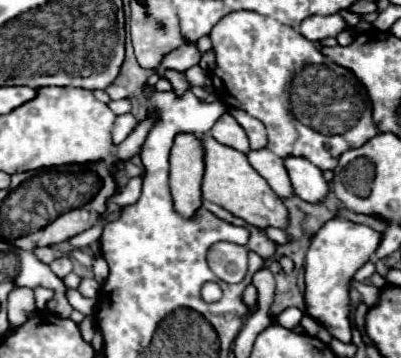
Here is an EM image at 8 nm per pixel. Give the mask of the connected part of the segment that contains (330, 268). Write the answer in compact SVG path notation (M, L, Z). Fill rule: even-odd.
M333 217L329 219L311 239L311 245L305 256L305 283L307 291L304 297L307 301L307 315L315 317L323 327L339 341L351 341L351 321L349 321L349 279L355 271L365 265L371 255L377 251L381 243L381 233L367 227L357 225L353 221Z

